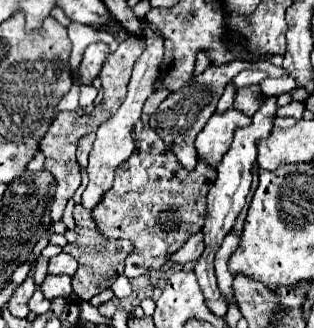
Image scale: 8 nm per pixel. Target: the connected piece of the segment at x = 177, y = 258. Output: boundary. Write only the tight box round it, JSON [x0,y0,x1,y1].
[171,232,203,264]

